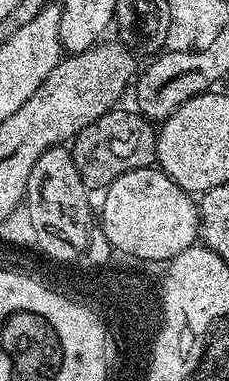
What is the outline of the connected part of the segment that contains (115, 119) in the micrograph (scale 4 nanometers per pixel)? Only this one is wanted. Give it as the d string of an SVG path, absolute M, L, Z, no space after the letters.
M133 108L109 109L100 119L84 127L72 141L72 154L80 179L88 187L111 185L120 175L137 169L148 169L158 155L158 135L150 118L143 117Z

